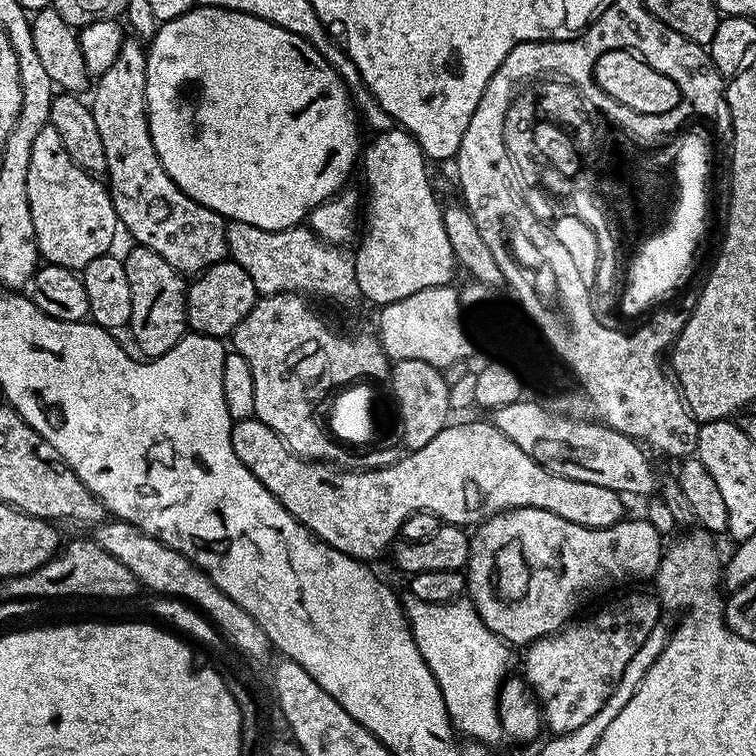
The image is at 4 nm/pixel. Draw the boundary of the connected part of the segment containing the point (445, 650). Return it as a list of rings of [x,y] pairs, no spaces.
[[[409,595],[402,607],[412,627],[414,642],[442,690],[453,728],[461,737],[481,746],[503,741],[505,734],[500,725],[498,698],[500,686],[509,675],[509,645],[485,626],[471,599],[431,604]]]

